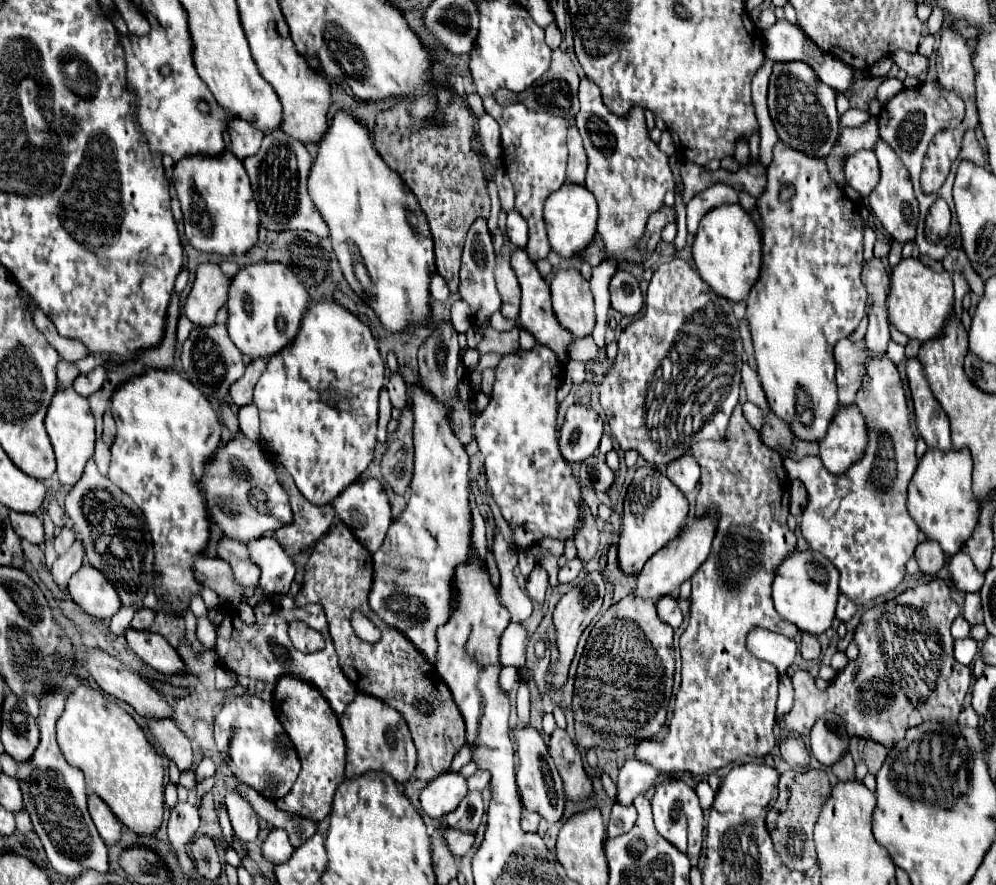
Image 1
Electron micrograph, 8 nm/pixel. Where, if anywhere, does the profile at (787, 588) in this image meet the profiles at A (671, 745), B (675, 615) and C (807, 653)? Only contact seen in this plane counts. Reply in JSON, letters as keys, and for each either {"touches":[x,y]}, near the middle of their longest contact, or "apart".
{"A":{"touches":[772,596]},"B":"apart","C":{"touches":[809,633]}}

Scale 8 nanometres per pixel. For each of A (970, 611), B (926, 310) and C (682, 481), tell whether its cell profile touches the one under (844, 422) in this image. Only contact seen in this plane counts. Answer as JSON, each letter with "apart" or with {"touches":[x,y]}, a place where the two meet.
{"A":"apart","B":"apart","C":"apart"}

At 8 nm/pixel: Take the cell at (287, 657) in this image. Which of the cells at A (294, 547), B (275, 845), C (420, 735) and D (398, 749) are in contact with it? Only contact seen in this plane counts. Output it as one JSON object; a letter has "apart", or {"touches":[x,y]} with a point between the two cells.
{"A":"apart","B":"apart","C":{"touches":[335,651]},"D":{"touches":[348,705]}}

